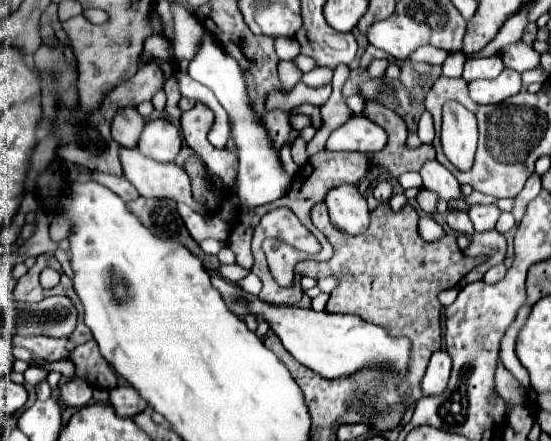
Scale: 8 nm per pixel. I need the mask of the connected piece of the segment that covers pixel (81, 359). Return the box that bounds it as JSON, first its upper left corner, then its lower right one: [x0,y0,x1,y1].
[68,340,116,390]

